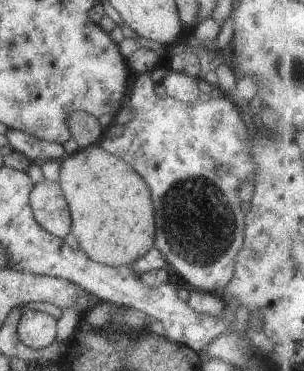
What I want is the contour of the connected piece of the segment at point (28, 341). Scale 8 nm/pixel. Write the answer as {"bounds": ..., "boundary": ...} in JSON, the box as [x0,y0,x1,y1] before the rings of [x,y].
{"bounds":[16,309,61,350],"boundary":[[[25,309],[16,326],[21,344],[33,350],[49,346],[61,334],[55,326],[55,321],[55,318],[43,311]]]}

